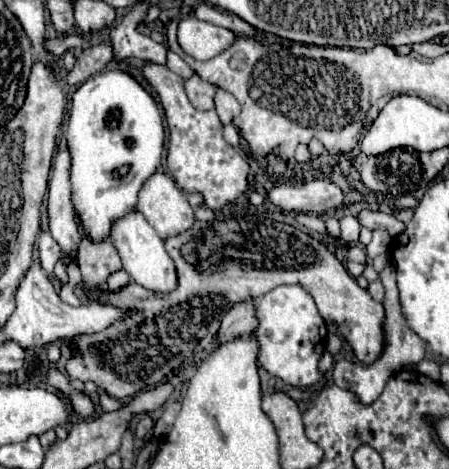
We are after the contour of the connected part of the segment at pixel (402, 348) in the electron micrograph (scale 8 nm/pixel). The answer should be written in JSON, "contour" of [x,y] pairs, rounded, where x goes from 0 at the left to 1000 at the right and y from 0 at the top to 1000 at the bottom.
{"contour":[[[866,563],[844,584],[844,593],[849,593],[849,601],[857,610],[857,640],[853,640],[853,657],[857,657],[857,678],[853,678],[857,738],[853,738],[853,751],[822,780],[817,776],[800,776],[800,772],[755,768],[755,772],[746,772],[742,793],[737,793],[742,814],[751,823],[759,823],[759,827],[782,827],[782,836],[791,836],[800,844],[800,853],[808,853],[808,861],[835,857],[849,844],[862,810],[880,793],[898,789],[911,776],[929,776],[929,772],[938,772],[947,763],[947,729],[924,708],[915,708],[915,699],[906,699],[906,687],[898,682],[898,670],[889,665],[889,618],[884,618],[884,606],[880,606],[880,571]]]}

